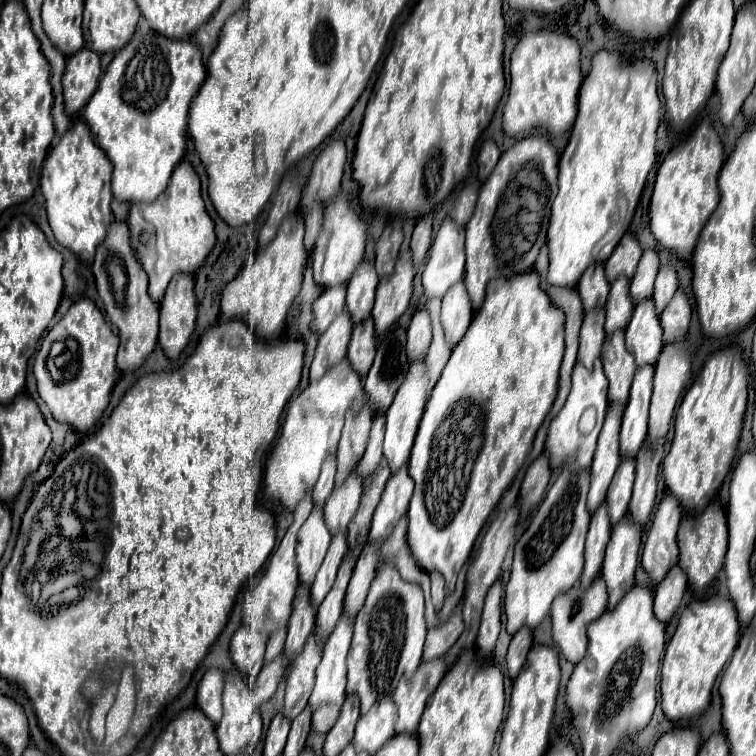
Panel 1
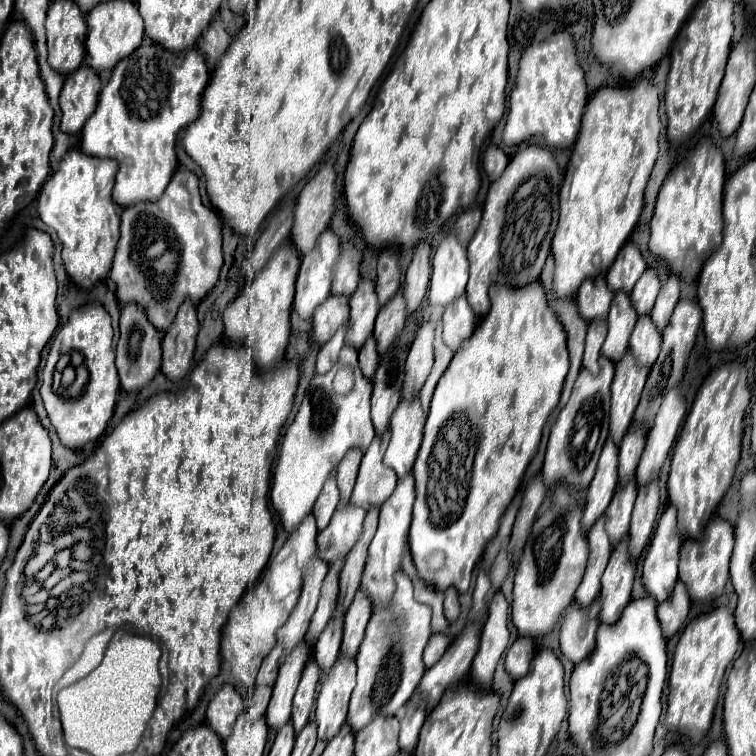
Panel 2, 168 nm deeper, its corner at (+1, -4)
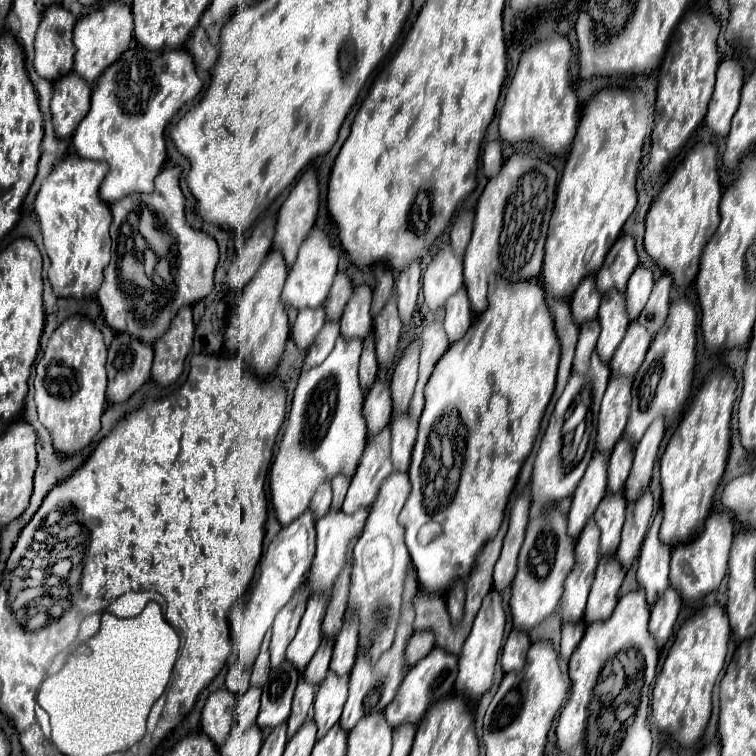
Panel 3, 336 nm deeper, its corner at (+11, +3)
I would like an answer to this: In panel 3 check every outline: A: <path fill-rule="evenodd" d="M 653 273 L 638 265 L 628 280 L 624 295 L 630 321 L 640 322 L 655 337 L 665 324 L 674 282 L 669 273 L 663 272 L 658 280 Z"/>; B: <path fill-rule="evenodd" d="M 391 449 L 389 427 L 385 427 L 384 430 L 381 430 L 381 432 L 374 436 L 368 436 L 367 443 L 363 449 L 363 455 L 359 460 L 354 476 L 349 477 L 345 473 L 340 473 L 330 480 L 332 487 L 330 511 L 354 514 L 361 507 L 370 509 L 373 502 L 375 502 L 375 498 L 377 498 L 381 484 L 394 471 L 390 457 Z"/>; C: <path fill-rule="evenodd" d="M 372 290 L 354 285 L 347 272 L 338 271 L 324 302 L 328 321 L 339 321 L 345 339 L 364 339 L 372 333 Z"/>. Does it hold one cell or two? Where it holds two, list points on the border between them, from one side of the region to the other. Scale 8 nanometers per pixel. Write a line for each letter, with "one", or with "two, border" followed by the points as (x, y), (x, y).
A: two, border (655, 280), (647, 300), (636, 320)
B: two, border (352, 477), (343, 498), (342, 510)
C: two, border (355, 286), (344, 305), (339, 321)

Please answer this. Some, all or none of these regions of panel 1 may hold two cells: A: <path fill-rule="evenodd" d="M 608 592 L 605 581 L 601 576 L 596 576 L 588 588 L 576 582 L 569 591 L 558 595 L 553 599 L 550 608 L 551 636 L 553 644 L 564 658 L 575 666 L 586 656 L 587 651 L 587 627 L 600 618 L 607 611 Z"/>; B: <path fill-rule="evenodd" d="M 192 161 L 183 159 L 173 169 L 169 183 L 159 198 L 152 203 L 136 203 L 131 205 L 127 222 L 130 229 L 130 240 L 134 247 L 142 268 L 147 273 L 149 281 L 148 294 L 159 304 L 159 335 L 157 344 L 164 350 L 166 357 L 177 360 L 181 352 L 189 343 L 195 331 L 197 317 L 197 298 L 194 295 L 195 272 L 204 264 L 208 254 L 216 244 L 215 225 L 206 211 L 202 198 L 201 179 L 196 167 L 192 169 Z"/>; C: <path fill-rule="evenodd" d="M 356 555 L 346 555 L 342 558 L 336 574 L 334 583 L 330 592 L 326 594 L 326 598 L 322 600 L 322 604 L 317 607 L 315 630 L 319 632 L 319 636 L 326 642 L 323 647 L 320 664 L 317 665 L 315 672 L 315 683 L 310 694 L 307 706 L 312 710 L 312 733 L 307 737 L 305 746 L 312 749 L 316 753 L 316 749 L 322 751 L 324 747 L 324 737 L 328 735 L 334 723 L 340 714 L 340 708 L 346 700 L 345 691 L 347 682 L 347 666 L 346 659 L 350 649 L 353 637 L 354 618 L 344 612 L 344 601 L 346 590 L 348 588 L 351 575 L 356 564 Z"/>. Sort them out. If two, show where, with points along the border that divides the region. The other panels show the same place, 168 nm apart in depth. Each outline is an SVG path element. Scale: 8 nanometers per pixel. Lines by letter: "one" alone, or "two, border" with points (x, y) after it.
A: one
B: two, border (193, 275), (190, 272), (177, 272), (169, 280), (158, 303)
C: two, border (342, 610), (334, 625), (325, 640)

